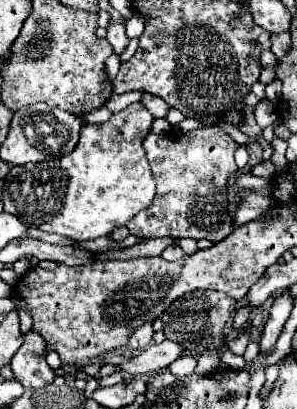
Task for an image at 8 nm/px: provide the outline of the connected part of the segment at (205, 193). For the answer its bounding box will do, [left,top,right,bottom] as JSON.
[127,125,239,243]

